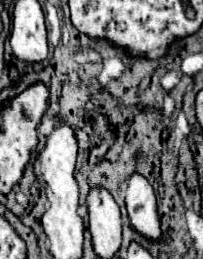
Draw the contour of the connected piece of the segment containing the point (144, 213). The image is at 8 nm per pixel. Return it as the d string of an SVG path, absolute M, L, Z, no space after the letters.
M131 175L125 189L125 207L133 231L147 237L149 241L161 239L161 225L157 215L155 193L143 175Z

